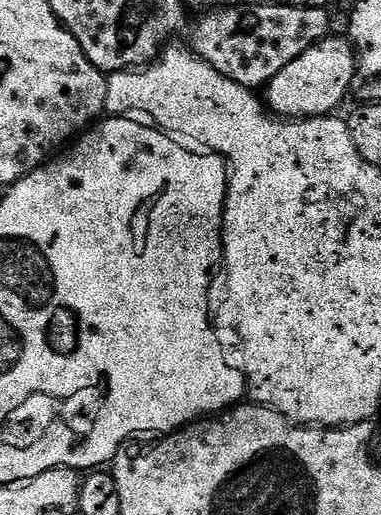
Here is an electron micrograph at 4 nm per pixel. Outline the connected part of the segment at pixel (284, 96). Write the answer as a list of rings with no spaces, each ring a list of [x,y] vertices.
[[[332,34],[319,44],[313,45],[301,58],[293,58],[277,78],[273,78],[265,89],[265,104],[280,118],[305,120],[313,116],[326,116],[336,111],[335,107],[347,96],[347,91],[356,83],[357,57],[350,39],[343,40]]]

